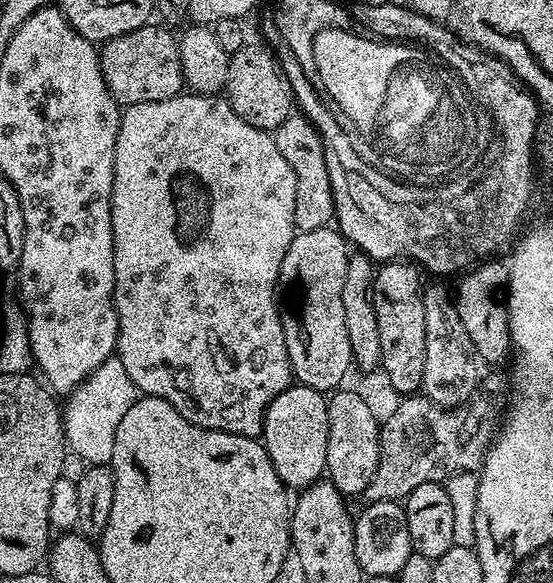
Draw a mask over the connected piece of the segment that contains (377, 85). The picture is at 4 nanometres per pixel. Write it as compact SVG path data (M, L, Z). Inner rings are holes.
M325 28L315 34L313 43L315 70L319 70L319 80L323 82L324 92L333 92L341 103L341 108L357 120L357 124L373 121L377 104L381 104L381 92L385 92L385 76L397 60L405 60L405 52L398 48L377 48L377 44L364 44L363 35L353 33L349 28Z

